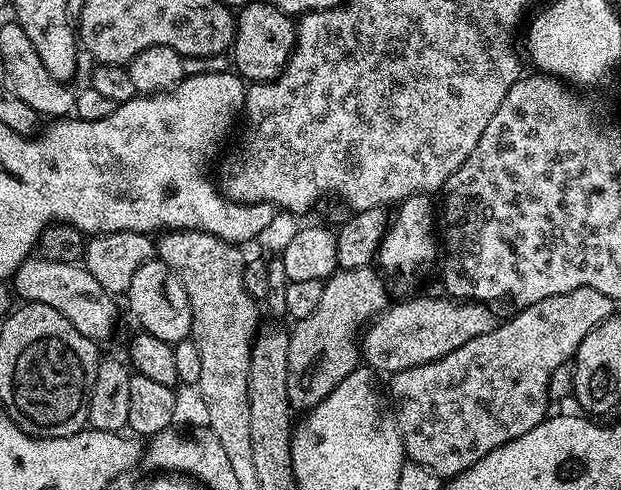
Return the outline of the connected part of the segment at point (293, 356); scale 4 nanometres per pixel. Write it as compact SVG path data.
M368 267L365 269L339 269L338 271L331 274L326 281L323 282L323 290L321 291L321 299L318 303L318 306L313 310L313 315L309 315L309 319L301 319L300 321L294 322L289 329L289 403L291 404L292 410L299 411L310 411L315 409L326 397L330 394L331 391L350 372L354 371L361 365L361 345L360 337L361 330L370 322L372 319L379 316L384 309L388 308L389 300L387 301L387 289L383 286L383 281L374 273L374 268Z

